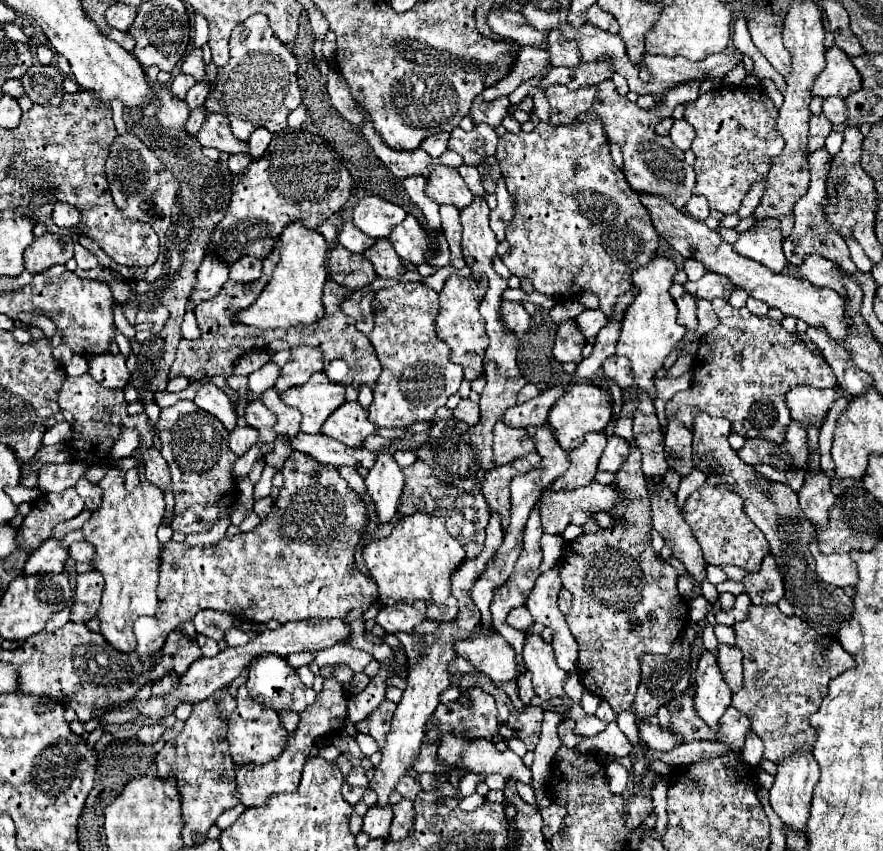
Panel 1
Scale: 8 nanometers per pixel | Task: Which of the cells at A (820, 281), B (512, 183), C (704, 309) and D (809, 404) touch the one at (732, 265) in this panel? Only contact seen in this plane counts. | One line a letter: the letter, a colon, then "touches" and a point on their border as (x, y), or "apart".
A: touches (818, 287)
B: touches (650, 216)
C: apart
D: apart

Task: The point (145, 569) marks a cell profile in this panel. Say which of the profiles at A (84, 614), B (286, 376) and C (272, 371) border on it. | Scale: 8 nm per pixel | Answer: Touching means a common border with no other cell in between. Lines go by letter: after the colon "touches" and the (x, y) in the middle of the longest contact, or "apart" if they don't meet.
A: touches (102, 590)
B: apart
C: apart

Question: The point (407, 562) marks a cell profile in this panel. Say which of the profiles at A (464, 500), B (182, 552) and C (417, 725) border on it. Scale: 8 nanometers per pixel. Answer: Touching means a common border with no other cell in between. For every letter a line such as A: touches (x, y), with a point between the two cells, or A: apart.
A: touches (445, 526)
B: touches (377, 587)
C: touches (453, 594)

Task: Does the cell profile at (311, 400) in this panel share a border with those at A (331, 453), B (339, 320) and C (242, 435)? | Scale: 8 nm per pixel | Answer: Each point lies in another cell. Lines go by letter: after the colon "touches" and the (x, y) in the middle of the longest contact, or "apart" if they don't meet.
A: touches (309, 433)
B: touches (333, 381)
C: apart

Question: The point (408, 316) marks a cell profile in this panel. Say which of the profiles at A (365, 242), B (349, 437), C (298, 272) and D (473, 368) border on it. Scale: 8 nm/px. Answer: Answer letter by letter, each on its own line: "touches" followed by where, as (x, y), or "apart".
A: apart
B: touches (370, 420)
C: apart
D: touches (444, 340)

